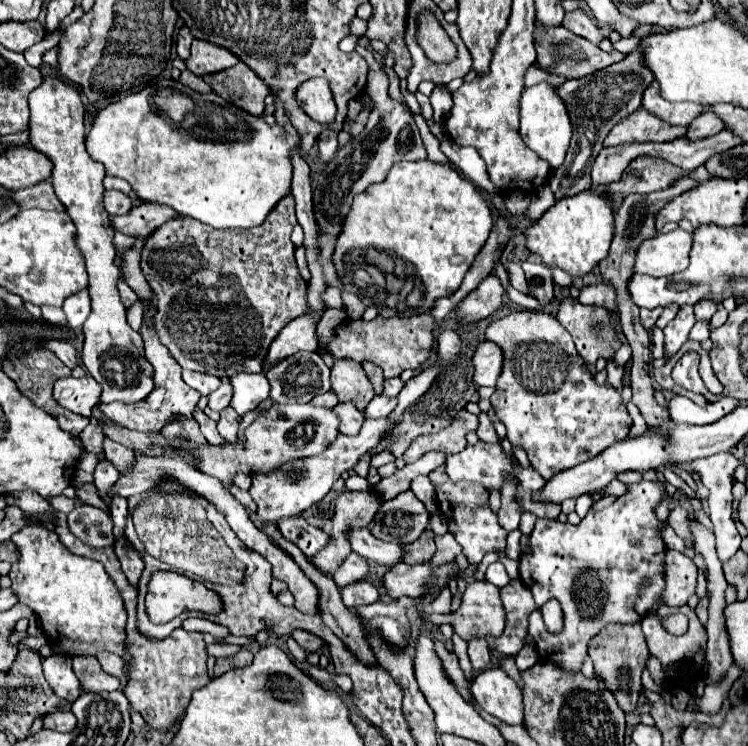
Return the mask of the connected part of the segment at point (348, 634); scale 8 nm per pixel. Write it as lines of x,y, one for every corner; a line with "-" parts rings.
284,538
274,540
274,542
280,544
280,548
284,548
286,552
290,552
290,556
292,556
292,558
300,564
300,568
304,570
304,574
308,574
308,578
310,578
314,584
320,586
320,612
322,612
324,624
344,642
344,646
346,646
362,664
366,664
366,666
376,666
378,662
376,662
376,658
374,658
374,652
368,648
368,642
364,640
364,630
362,630
360,618
344,606
344,602
342,602
342,598
340,598
340,590
338,590
338,586
334,584
334,580
328,580
328,576
324,576
322,572
316,572
316,568
312,568
312,562
310,562
310,560
300,552
300,548
296,548
292,542
288,542
288,540
284,540

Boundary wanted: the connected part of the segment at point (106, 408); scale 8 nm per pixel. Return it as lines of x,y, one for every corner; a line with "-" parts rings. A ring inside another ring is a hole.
146,324
140,328
140,334
144,338
144,346
146,346
146,358
152,362
154,366
154,378
158,378
158,384
154,386
154,392
148,394
148,398
136,402
136,404
120,404
120,402
112,402
112,404
100,404
100,412
114,424
118,424
120,428
128,428
128,430
138,430
138,432
156,432
160,430
170,418
174,418
176,414
184,414
184,416
192,416
200,394
196,390
192,390
188,384
184,384
182,380
182,368
180,364
176,364
176,360
170,356
168,348
164,348
164,344
160,344
156,330
146,328

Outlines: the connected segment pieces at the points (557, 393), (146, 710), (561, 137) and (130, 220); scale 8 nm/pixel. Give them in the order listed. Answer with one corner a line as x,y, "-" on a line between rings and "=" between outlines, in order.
514,310
486,328
486,340
500,346
504,366
490,402
506,426
506,438
526,450
532,468
550,480
556,472
578,466
618,440
624,440
632,418
620,392
598,386
566,328
546,312
=
56,514
56,534
60,536
62,544
70,548
74,554
82,554
88,558
94,558
104,564
106,572
114,580
116,588
120,590
120,596
124,600
124,608
128,612
128,624
126,624
126,650
130,656
130,670
128,670
128,682
120,688
124,696
130,700
132,708
142,714
142,718
152,728
168,728
176,718
180,718
190,702
190,696
194,690
206,686
210,682
210,676
206,674
206,642
200,632
186,632
182,628
176,628
168,638
162,642
148,642
136,628
136,594
138,590
128,584
124,572
120,570
120,562
114,554
114,548
108,546
104,550
88,548
84,542
80,542
66,526
66,514
=
536,84
532,88
524,88
520,98
520,136
528,148
532,148
542,160
550,164
552,170
560,168
570,146
572,124
568,120
568,112
564,112
564,102
556,96
550,84
=
140,204
134,206
124,216
112,216
112,226
128,236
148,236
156,228
160,228
164,222
176,218
178,214
172,212
172,208
160,208
160,204

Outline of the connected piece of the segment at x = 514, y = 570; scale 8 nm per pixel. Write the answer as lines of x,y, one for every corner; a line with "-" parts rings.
504,550
496,551
495,553
498,555
500,562
506,566
508,576
510,576
512,580
516,580
516,578
518,578
518,562
516,562
516,560
512,560
512,558
508,558

